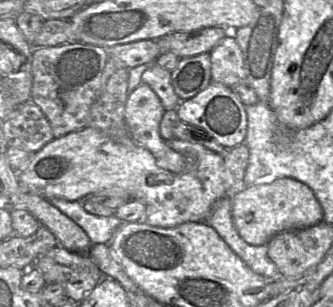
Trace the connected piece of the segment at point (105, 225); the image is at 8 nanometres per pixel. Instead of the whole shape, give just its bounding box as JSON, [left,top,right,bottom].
[49,198,122,245]

